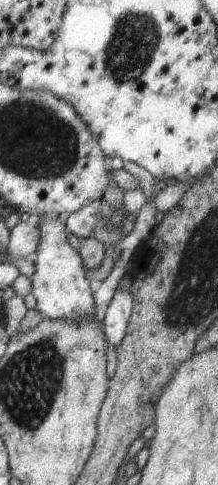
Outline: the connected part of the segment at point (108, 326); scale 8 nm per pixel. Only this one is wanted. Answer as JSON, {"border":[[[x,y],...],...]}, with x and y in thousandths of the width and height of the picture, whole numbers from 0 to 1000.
{"border":[[[537,594],[495,637],[486,643],[468,643],[486,697],[500,711],[518,713],[532,724],[564,709],[564,697],[587,685],[601,635],[601,602]]]}

